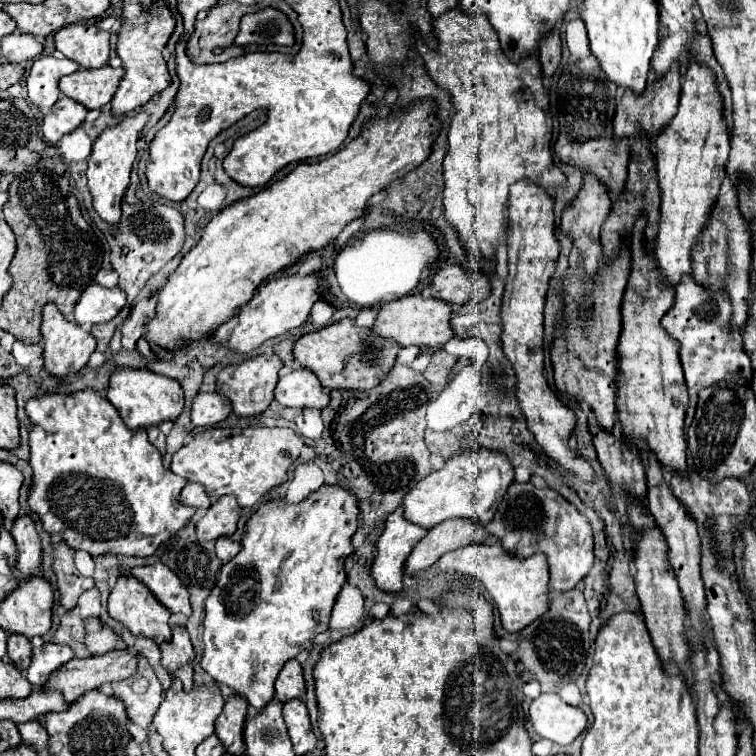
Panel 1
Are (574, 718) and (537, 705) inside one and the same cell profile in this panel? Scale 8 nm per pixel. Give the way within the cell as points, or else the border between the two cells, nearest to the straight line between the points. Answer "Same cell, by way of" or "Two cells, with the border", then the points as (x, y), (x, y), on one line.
Same cell, by way of (556, 713)

